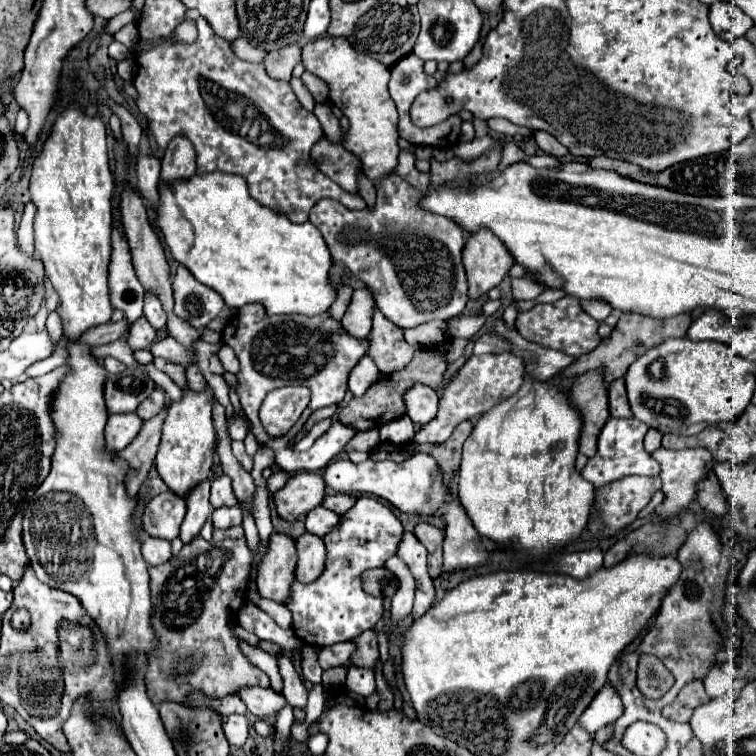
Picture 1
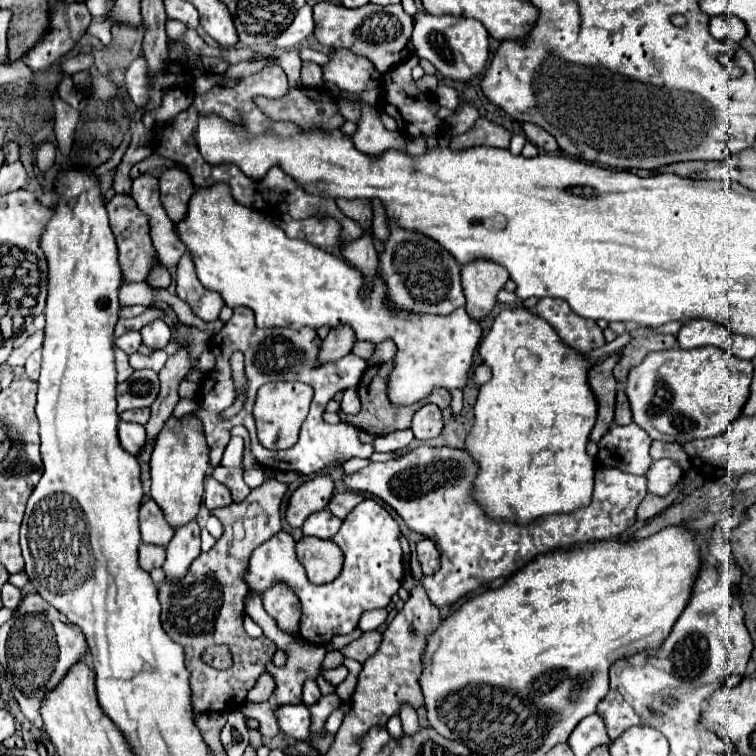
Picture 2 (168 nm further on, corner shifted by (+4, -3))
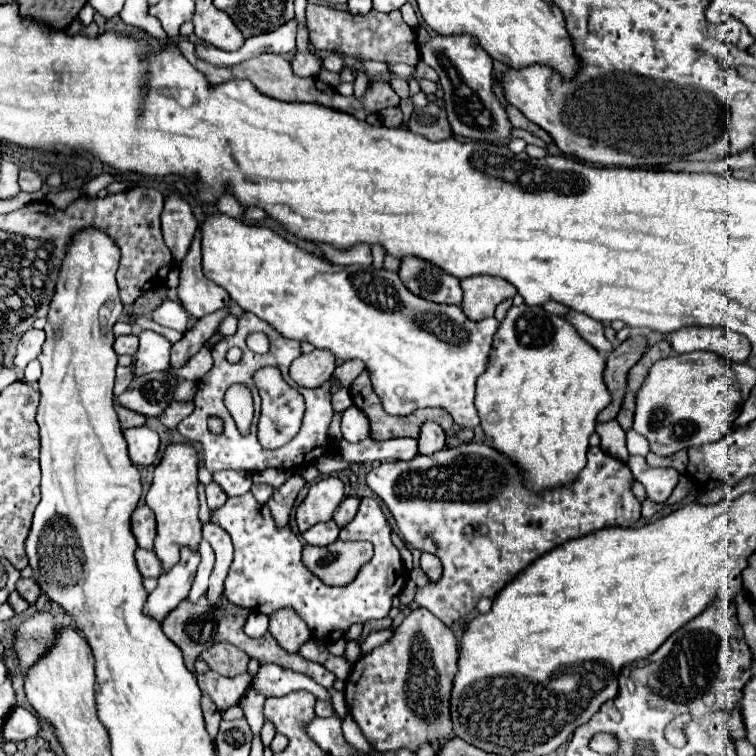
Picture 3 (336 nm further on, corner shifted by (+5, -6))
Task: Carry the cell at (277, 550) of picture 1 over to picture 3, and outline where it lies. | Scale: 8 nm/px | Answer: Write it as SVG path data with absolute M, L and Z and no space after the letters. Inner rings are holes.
M281 608L269 614L269 632L287 652L297 652L299 646L311 638L307 624L293 608Z

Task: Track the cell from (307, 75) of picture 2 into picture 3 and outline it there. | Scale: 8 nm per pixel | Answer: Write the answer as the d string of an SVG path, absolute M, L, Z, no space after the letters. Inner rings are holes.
M299 26L297 34L297 52L291 60L291 68L297 76L319 76L321 70L321 58L309 50L309 40L307 40L307 28Z

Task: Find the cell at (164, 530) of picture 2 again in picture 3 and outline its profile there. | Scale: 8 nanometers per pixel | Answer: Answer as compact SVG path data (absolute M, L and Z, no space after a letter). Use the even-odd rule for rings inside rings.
M139 506L133 516L131 516L131 530L137 538L137 544L145 550L153 548L155 536L157 536L157 524L155 524L155 514L149 506Z

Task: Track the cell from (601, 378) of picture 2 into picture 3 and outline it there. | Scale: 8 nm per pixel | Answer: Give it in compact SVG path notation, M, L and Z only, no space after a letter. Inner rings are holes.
M633 336L627 338L621 346L617 346L609 358L607 358L607 366L603 372L603 380L605 386L609 388L611 394L611 404L597 416L597 422L609 422L617 416L619 408L621 408L621 400L625 396L625 388L627 388L627 372L637 364L637 360L641 358L641 354L647 348L647 340L643 336Z

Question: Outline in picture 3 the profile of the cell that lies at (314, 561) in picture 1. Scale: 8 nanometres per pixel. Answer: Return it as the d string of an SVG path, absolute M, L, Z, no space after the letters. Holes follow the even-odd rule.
M335 540L329 546L305 546L303 564L319 576L327 586L345 586L349 584L361 564L369 562L373 556L373 544L369 542L343 542Z

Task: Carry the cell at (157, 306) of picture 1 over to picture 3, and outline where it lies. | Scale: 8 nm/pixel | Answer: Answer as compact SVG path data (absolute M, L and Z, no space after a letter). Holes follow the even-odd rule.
M153 330L139 332L139 350L135 356L135 376L169 368L171 342Z

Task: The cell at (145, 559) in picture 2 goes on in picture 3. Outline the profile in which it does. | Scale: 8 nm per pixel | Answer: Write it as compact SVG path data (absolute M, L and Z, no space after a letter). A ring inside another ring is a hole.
M139 548L135 552L135 558L137 558L137 566L139 566L139 572L143 576L159 576L161 574L161 560L157 558L155 552L149 552L149 550L143 550Z

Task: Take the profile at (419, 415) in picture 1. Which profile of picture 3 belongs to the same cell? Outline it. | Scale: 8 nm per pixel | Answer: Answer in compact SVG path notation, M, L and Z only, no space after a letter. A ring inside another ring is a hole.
M425 422L419 434L419 454L433 454L445 446L445 432L437 422Z

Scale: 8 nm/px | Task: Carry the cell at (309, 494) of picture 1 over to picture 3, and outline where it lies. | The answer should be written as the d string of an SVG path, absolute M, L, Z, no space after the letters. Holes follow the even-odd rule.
M327 476L321 478L317 484L313 484L309 488L309 494L297 506L295 512L299 532L309 530L317 522L327 522L337 510L343 494L345 494L343 482L337 476Z

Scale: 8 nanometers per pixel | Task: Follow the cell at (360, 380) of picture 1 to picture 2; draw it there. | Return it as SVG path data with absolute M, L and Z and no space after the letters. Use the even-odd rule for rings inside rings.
M352 387L352 389L346 389L344 391L344 399L342 399L342 413L346 413L346 415L356 415L358 413L358 409L360 409L360 399L358 399L358 393L356 393L356 389Z

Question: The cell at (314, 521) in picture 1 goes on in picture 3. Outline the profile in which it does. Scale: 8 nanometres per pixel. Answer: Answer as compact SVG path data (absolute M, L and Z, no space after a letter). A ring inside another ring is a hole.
M327 520L327 522L319 522L315 526L311 526L303 538L307 544L313 544L313 546L327 546L331 542L335 542L339 536L339 526L333 522L333 520Z

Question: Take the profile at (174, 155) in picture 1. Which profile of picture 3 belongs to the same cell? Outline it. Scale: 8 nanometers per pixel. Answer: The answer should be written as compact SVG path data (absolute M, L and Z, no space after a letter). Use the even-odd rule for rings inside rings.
M171 192L165 198L165 208L161 214L161 230L175 262L183 260L197 232L197 226L199 222L195 220L189 202L183 200L177 192Z

